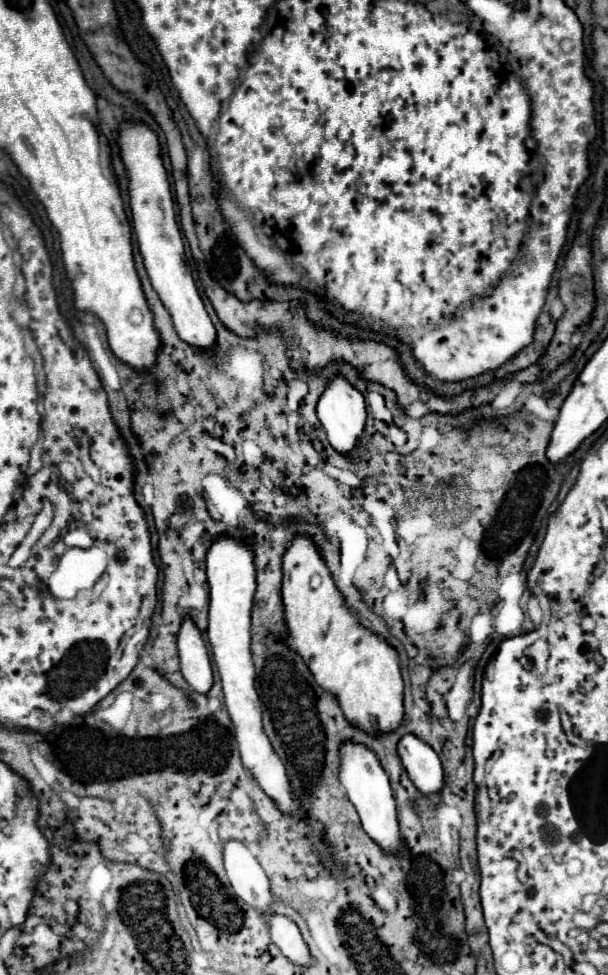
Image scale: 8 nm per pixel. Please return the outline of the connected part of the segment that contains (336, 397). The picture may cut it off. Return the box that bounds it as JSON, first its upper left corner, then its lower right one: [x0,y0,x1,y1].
[317,376,367,456]

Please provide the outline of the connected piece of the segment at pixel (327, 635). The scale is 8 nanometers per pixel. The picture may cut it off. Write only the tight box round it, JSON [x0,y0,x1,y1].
[283,536,403,736]

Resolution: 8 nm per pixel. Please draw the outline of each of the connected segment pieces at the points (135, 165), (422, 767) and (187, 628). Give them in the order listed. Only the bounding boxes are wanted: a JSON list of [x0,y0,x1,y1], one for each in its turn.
[[119,120,217,350],[397,734,445,798],[177,618,213,694]]

